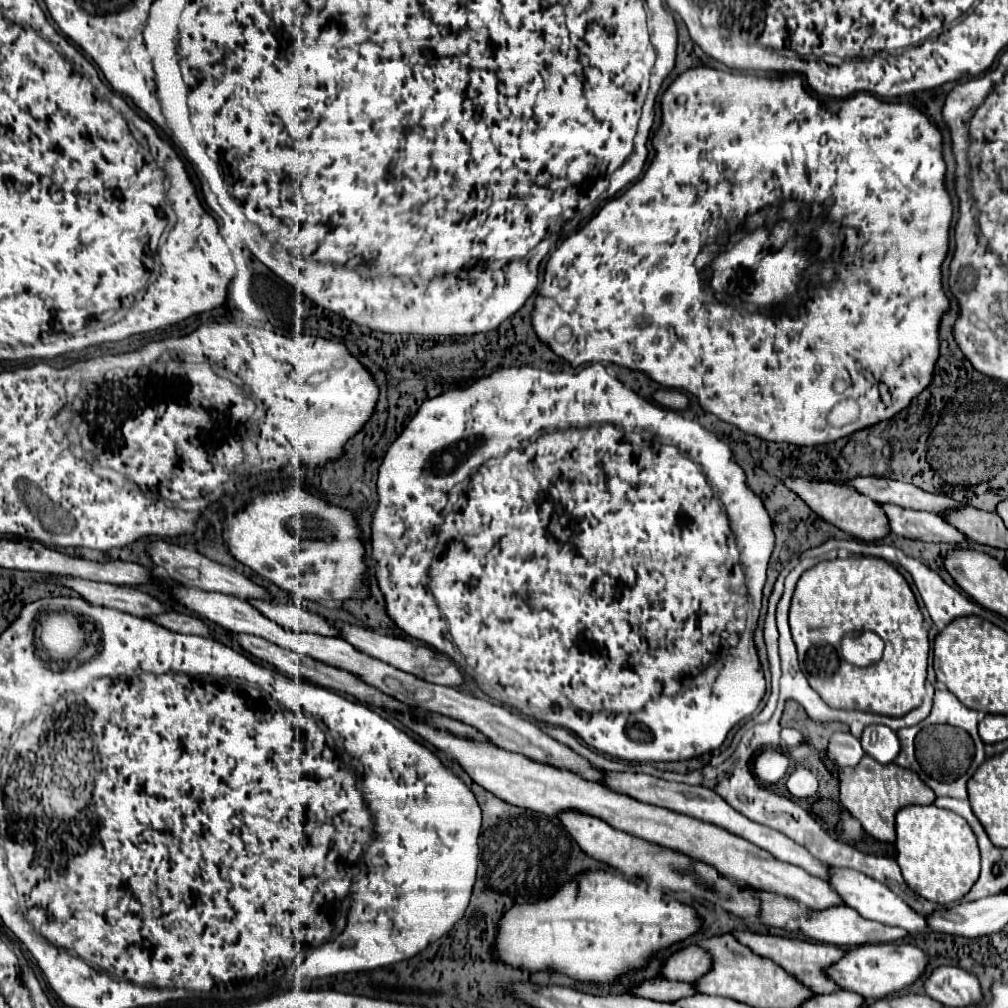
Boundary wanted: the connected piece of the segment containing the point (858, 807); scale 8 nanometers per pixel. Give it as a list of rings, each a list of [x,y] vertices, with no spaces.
[[[864,756],[856,768],[844,768],[840,772],[840,802],[862,824],[862,828],[882,842],[896,842],[894,816],[898,810],[912,804],[932,804],[934,792],[918,778],[916,772],[900,768],[898,764],[880,764],[870,756]]]

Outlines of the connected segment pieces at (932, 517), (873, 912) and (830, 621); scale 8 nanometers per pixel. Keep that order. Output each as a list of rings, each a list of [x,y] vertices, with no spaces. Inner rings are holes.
[[[884,504],[882,508],[890,520],[890,530],[904,538],[916,538],[922,542],[944,542],[944,544],[968,542],[966,534],[954,530],[954,526],[946,524],[944,518],[938,514],[908,510],[894,504]]]
[[[834,868],[830,884],[834,886],[834,890],[838,894],[842,894],[844,904],[854,908],[856,912],[860,912],[864,918],[870,918],[870,920],[876,920],[876,922],[882,922],[882,924],[890,924],[890,926],[900,926],[900,928],[908,930],[910,934],[918,934],[918,932],[928,930],[928,922],[922,914],[912,910],[902,898],[894,896],[894,892],[890,888],[882,886],[882,882],[868,878],[862,872],[848,870],[848,868]]]
[[[850,556],[806,570],[792,598],[790,630],[802,672],[828,706],[904,716],[922,704],[930,650],[928,632],[908,582],[885,560]],[[864,630],[878,634],[886,646],[876,664],[858,668],[842,660],[840,642],[844,636],[858,636]]]

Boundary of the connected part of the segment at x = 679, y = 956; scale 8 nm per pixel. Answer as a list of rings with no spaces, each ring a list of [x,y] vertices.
[[[688,946],[684,950],[678,950],[666,960],[666,966],[662,968],[662,976],[668,980],[684,980],[684,982],[696,982],[698,978],[704,978],[712,966],[710,954],[702,950],[700,946]]]

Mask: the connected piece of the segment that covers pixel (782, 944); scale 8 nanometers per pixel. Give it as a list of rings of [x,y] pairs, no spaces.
[[[734,932],[734,936],[738,938],[738,942],[750,946],[756,954],[762,954],[762,956],[774,960],[778,966],[782,966],[784,970],[788,970],[790,974],[794,974],[800,982],[804,982],[806,986],[810,986],[816,994],[832,994],[832,992],[840,990],[840,986],[834,986],[834,982],[830,982],[826,978],[826,970],[834,962],[838,962],[838,958],[842,958],[842,954],[846,952],[844,948],[838,948],[838,946],[832,946],[832,944],[822,944],[822,942],[798,940],[798,938],[760,936],[760,934],[752,934],[752,932]]]

